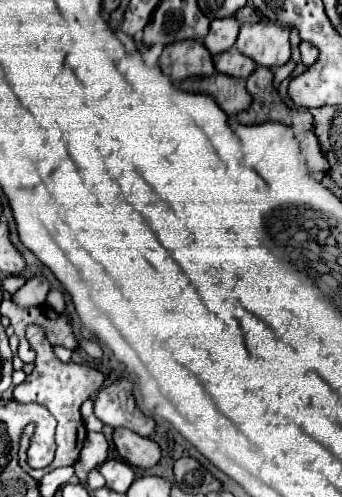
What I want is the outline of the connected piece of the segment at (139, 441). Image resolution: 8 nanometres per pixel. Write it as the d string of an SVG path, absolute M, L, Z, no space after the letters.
M115 429L113 443L115 443L119 455L133 467L149 469L149 467L155 467L159 463L159 459L161 459L159 445L153 439L141 437L141 435L133 433L133 431Z

